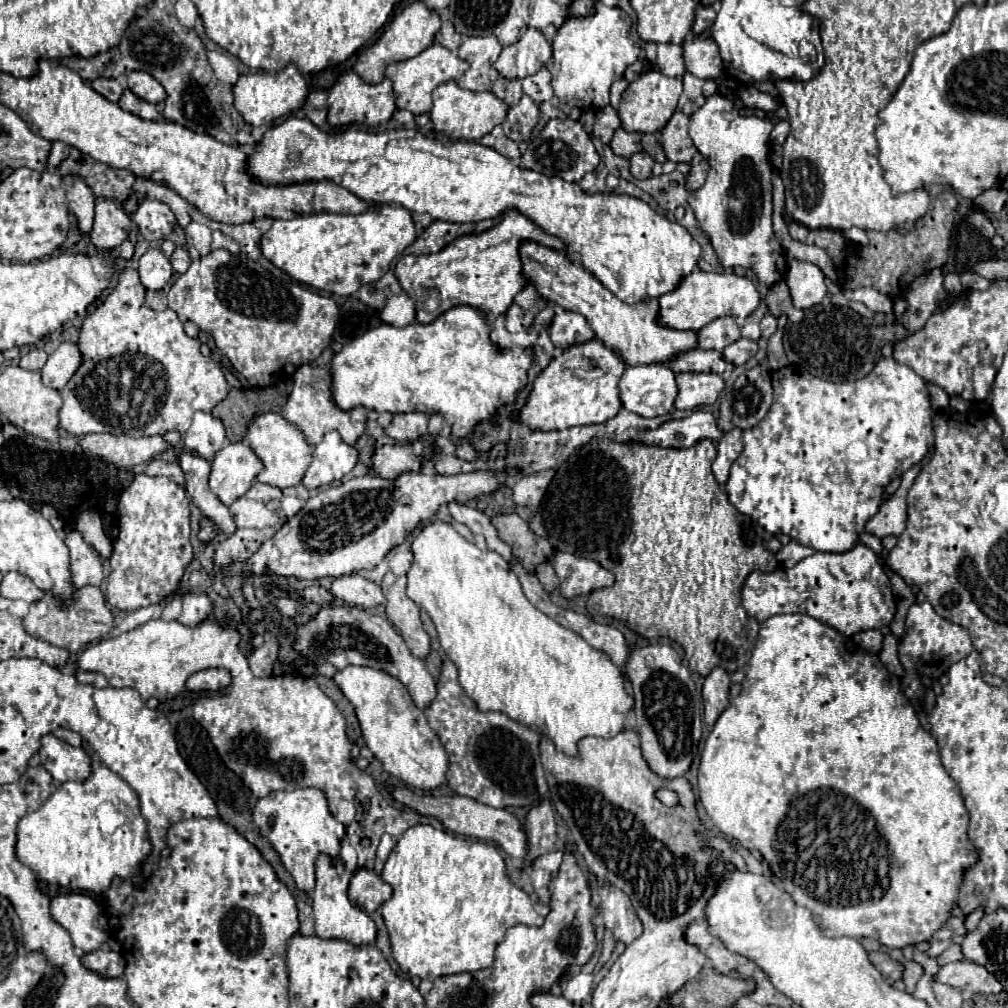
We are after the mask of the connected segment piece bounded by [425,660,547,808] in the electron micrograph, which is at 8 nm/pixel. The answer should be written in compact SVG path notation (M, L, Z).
M451 660L443 662L437 696L425 708L425 716L447 752L449 768L445 778L453 792L493 808L529 808L545 798L547 782L539 760L539 732L511 720L503 712L477 710L475 702L459 686L457 668Z

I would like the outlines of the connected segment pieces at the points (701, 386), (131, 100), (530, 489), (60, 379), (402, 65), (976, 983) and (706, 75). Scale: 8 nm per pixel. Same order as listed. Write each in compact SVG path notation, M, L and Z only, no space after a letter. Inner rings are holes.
M681 372L677 373L675 380L677 380L677 388L679 388L679 394L675 398L677 410L695 410L697 406L709 406L717 400L719 392L725 386L723 378L715 373Z
M129 88L123 90L123 94L121 94L121 98L119 98L117 104L119 104L121 108L125 106L127 112L133 112L133 114L145 118L145 120L159 120L159 118L161 118L161 112L157 110L155 104L149 104L149 102L145 102L143 98L135 96ZM123 100L125 100L125 104L123 104Z
M543 470L535 474L521 476L513 486L513 500L519 506L537 506L553 478L555 470Z
M63 342L53 354L49 354L45 366L41 368L41 380L45 386L61 390L81 364L81 352L77 344Z
M431 44L421 54L409 58L409 60L389 64L385 70L385 76L393 82L397 108L405 108L417 116L417 114L425 114L431 110L431 104L433 104L431 92L435 90L435 86L449 82L449 80L457 80L459 76L463 76L467 72L467 68L469 68L469 64L465 64L465 60L461 60L457 54L453 54L451 50L447 50L439 44Z
M969 960L945 964L933 978L961 990L963 994L997 994L1003 990L1001 982L993 974Z
M707 34L685 40L685 68L701 80L717 80L723 76L723 62L717 44Z

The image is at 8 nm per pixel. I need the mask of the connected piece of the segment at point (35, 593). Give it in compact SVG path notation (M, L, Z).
M7 572L3 576L3 582L1 582L1 594L5 598L21 598L25 602L33 602L33 600L41 600L47 592L37 588L31 578L27 578L25 574L21 572Z

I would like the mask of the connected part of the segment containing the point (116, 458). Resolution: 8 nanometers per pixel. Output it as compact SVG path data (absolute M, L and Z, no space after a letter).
M85 434L77 444L83 448L83 452L99 456L117 468L133 468L141 462L149 462L155 454L161 454L169 448L163 436L131 438L113 434Z

